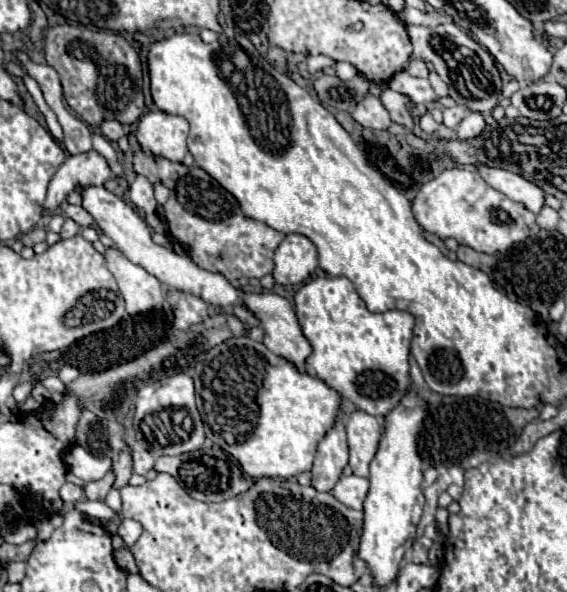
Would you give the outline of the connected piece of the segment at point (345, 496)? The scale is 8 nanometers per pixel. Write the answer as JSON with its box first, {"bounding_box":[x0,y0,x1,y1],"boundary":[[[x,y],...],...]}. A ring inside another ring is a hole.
{"bounding_box":[332,475,368,511],"boundary":[[[350,475],[350,477],[340,477],[336,487],[332,489],[332,495],[344,503],[346,507],[350,509],[356,509],[356,511],[362,511],[362,503],[366,499],[366,493],[368,493],[368,479],[364,477],[356,477],[356,475]]]}

